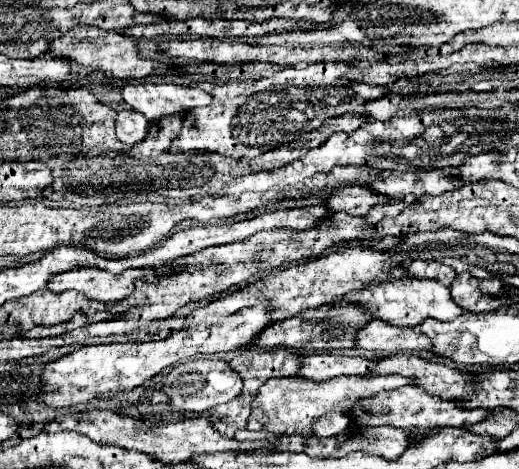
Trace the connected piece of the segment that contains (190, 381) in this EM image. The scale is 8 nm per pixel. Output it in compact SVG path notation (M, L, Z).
M196 359L186 361L180 365L174 365L170 373L164 377L162 391L168 397L168 403L176 411L190 411L190 413L202 413L208 411L220 403L232 401L242 391L242 379L238 373L228 369L228 363L214 361L214 359Z

